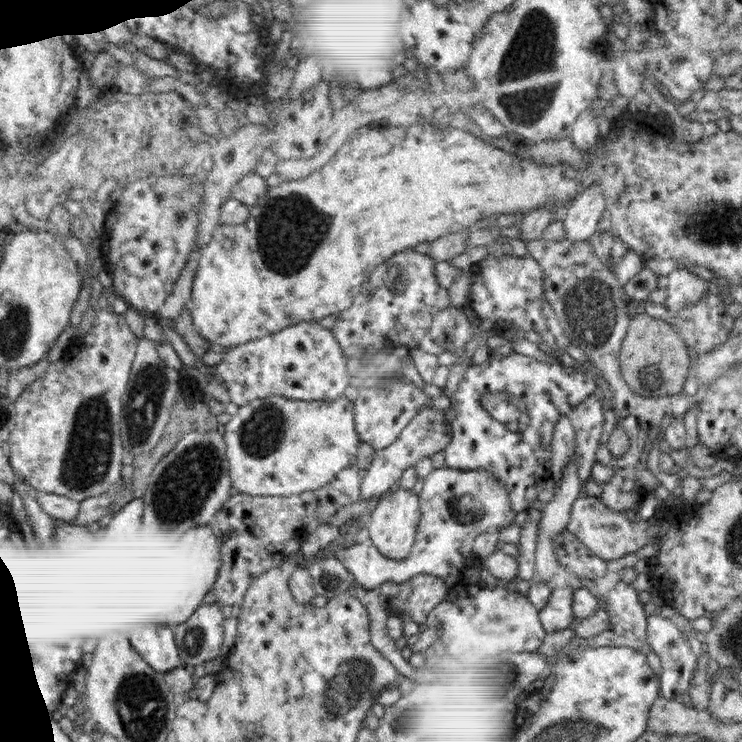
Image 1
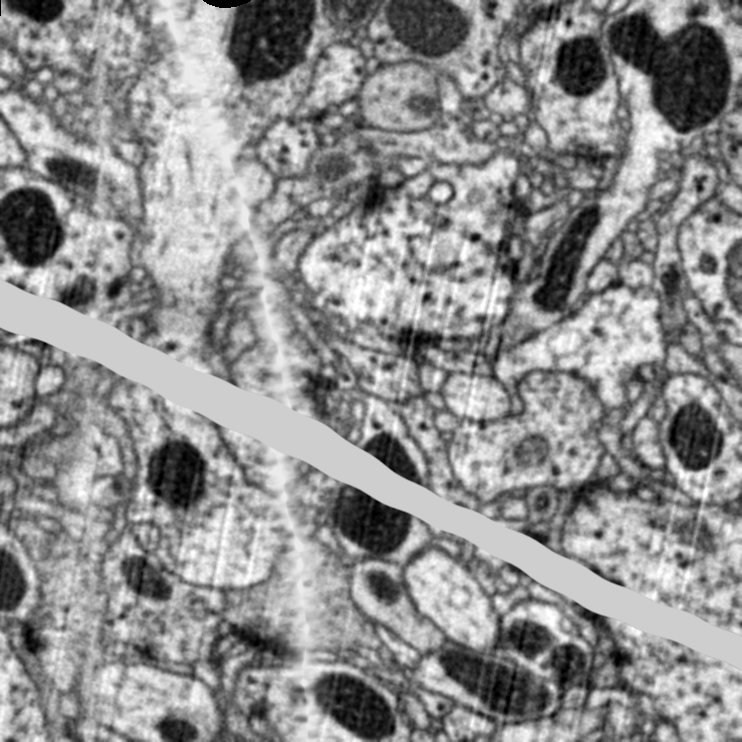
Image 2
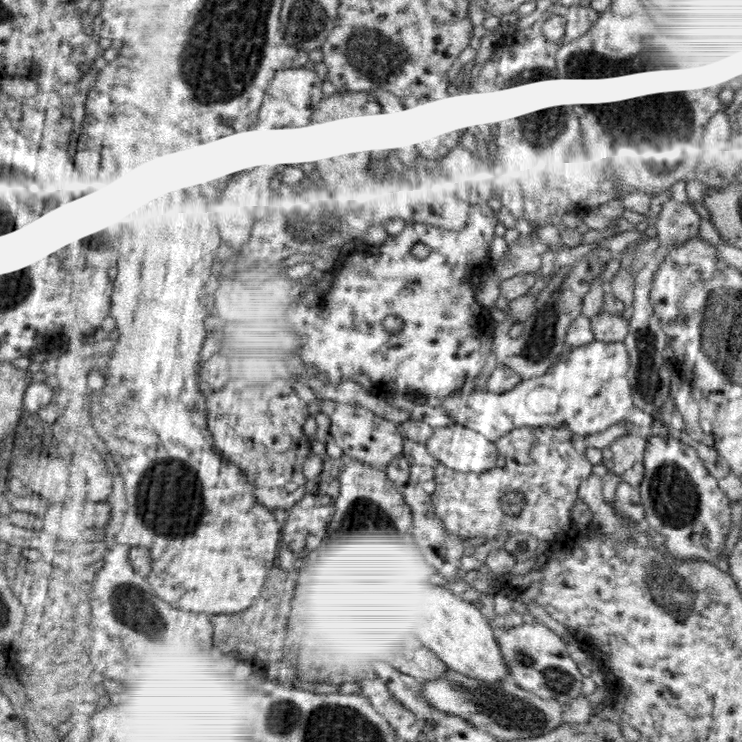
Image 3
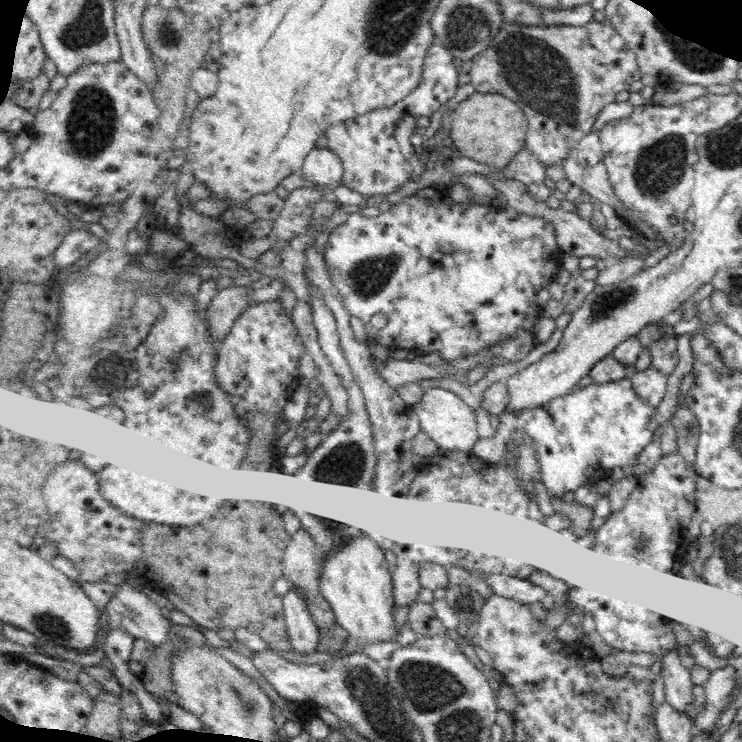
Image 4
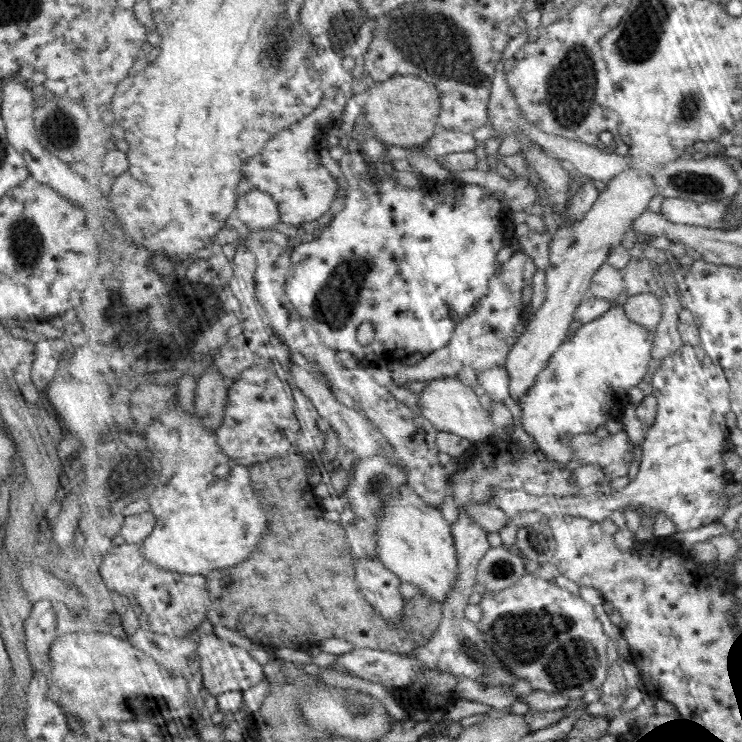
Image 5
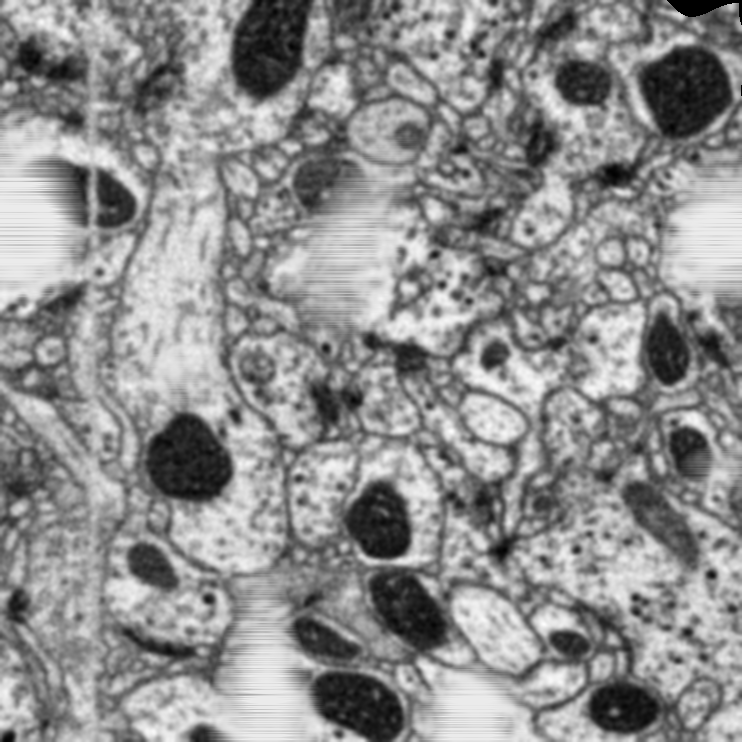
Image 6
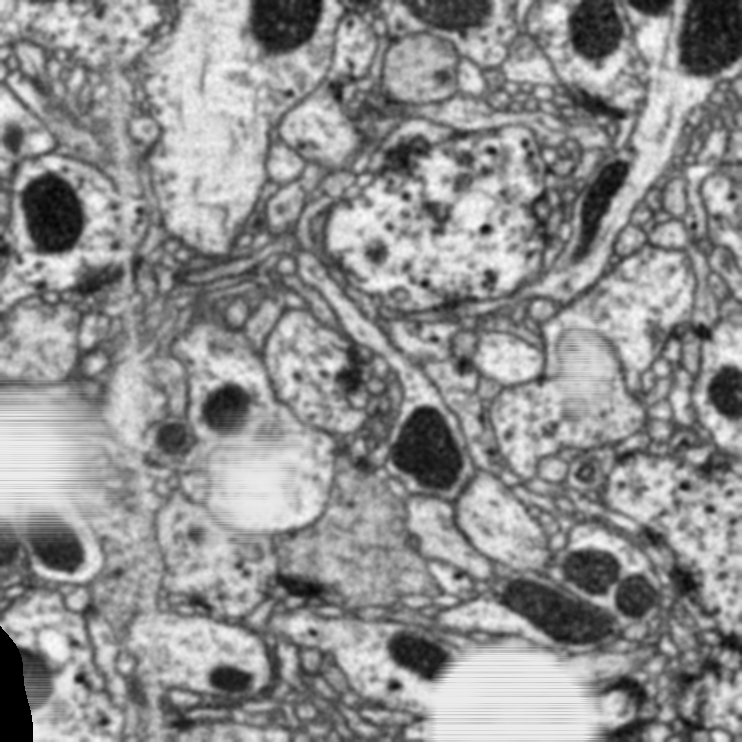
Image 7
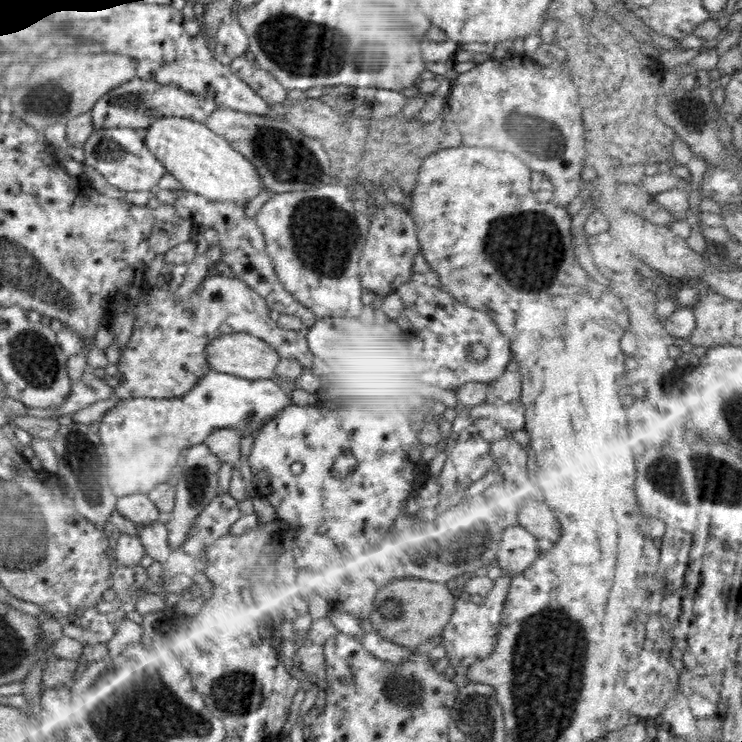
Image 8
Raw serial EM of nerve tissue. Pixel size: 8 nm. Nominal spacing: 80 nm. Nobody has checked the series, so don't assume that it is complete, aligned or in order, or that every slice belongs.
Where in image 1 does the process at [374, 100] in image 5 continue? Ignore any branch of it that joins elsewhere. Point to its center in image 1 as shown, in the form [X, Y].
[654, 363]

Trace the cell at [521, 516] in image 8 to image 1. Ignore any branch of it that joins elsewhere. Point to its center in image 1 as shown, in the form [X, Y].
[579, 225]

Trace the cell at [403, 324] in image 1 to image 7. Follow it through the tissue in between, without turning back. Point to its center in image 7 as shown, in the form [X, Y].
[312, 366]

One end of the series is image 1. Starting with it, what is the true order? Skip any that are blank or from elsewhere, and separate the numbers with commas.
1, 6, 8, 3, 2, 7, 4, 5

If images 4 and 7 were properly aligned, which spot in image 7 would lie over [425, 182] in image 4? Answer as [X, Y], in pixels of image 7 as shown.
[385, 140]

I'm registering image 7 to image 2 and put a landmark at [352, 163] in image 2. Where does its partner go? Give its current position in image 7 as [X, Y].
[375, 136]

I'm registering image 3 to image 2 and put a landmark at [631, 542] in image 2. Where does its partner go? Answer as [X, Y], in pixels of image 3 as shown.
[610, 600]

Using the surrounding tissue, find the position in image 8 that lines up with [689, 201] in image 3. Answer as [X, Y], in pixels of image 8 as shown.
[79, 642]

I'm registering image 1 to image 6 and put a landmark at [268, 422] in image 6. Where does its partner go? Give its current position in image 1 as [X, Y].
[346, 301]

